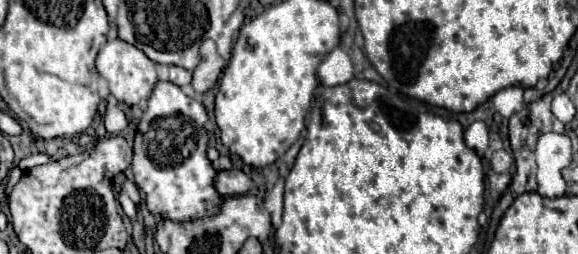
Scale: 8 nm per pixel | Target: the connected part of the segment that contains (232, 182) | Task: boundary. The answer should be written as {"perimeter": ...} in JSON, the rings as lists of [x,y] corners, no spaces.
{"perimeter":[[[221,170],[215,174],[215,190],[223,196],[223,198],[229,198],[229,196],[237,196],[237,194],[245,194],[249,192],[249,188],[253,186],[251,178],[241,172],[241,170]]]}

